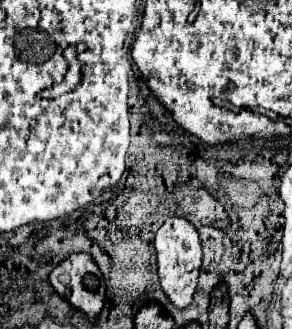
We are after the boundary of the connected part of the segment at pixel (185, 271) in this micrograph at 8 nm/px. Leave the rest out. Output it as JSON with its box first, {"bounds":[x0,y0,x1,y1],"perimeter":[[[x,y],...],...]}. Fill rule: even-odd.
{"bounds":[155,217,201,309],"perimeter":[[[183,217],[167,219],[155,235],[155,251],[157,251],[157,269],[159,283],[167,299],[175,309],[187,309],[193,303],[195,287],[199,285],[199,269],[201,269],[201,239],[197,229]]]}

